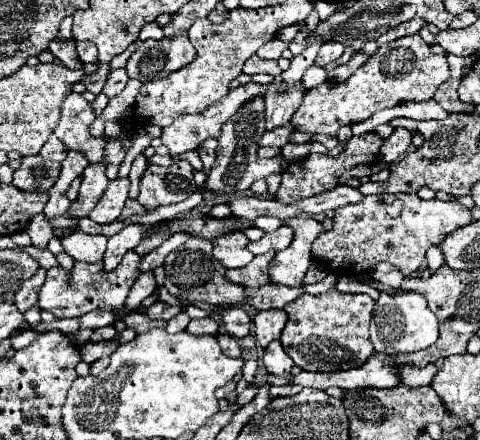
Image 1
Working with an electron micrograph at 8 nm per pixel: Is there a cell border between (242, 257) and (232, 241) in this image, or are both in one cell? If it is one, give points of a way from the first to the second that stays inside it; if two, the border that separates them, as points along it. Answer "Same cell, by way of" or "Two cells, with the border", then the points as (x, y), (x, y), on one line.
Same cell, by way of (234, 250)

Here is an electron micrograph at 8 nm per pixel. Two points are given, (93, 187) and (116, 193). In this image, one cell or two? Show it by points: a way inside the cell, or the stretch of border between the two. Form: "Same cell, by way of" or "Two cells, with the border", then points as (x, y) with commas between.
Two cells, with the border (89, 217), (91, 210), (95, 208), (95, 206), (99, 203), (100, 197), (103, 196), (103, 194), (106, 192), (107, 186), (109, 185), (110, 181)

